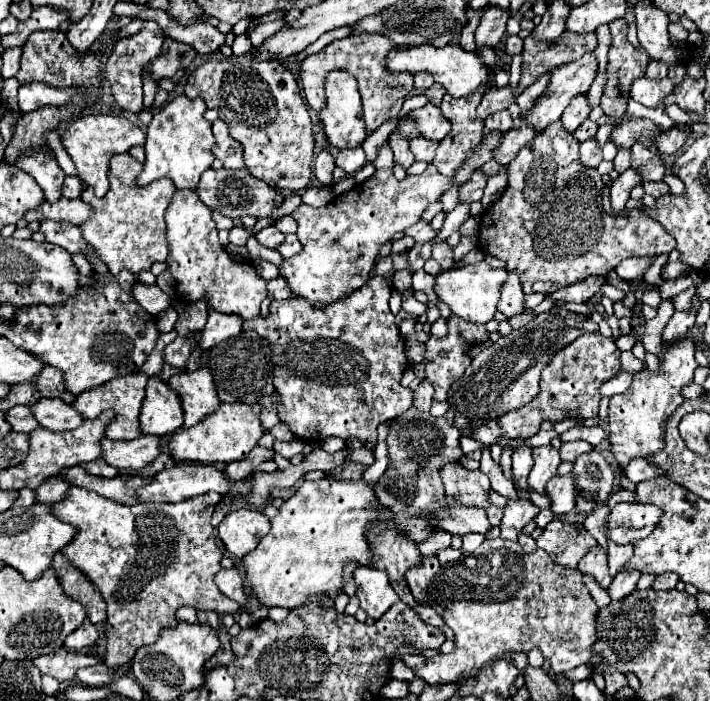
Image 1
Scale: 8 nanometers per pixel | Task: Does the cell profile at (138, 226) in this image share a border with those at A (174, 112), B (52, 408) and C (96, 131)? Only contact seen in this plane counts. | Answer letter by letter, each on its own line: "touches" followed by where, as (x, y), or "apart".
A: touches (154, 181)
B: apart
C: touches (107, 176)

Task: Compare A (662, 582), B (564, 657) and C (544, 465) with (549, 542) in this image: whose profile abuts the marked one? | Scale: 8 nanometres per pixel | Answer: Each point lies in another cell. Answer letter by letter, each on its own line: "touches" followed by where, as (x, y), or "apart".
A: apart
B: touches (554, 560)
C: apart

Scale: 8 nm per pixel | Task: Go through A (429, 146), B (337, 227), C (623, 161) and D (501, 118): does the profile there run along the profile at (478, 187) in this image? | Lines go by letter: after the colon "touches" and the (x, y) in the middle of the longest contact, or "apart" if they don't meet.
A: apart
B: touches (470, 178)
C: apart
D: apart

